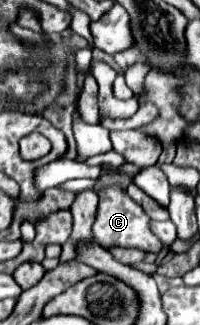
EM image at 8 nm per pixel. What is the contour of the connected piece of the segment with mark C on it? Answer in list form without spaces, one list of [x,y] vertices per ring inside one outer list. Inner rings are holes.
[[[115,186],[99,190],[99,212],[97,212],[97,222],[93,224],[93,234],[95,234],[95,240],[103,248],[127,246],[127,248],[139,248],[145,252],[159,252],[161,242],[173,244],[177,238],[177,230],[175,230],[175,224],[171,220],[165,220],[165,222],[151,220],[149,222],[149,216],[143,212],[143,208],[137,202],[133,202],[125,190],[119,190]],[[149,226],[153,232],[149,230]]]

